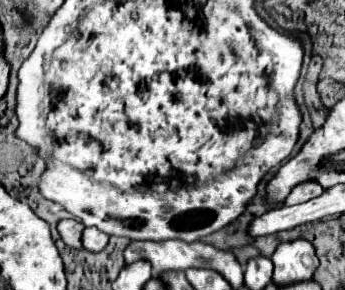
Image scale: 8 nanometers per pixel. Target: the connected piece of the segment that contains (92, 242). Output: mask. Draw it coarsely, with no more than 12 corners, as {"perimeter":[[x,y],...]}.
{"perimeter":[[87,227],[83,247],[93,253],[103,251],[109,235]]}

